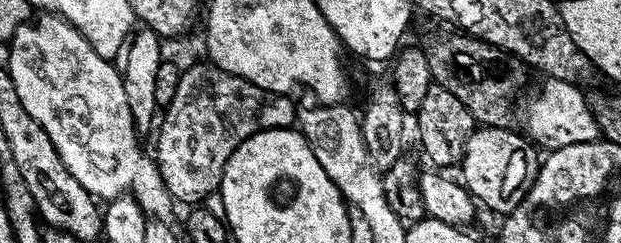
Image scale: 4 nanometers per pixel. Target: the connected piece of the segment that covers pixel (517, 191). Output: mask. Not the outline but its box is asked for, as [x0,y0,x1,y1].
[459,132,539,216]

